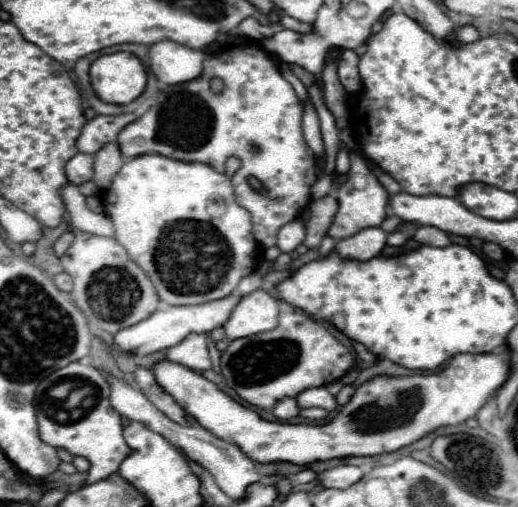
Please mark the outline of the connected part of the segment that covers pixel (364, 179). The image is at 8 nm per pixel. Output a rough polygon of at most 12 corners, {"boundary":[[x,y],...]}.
{"boundary":[[351,156],[339,186],[331,238],[379,226],[389,194],[365,160]]}

